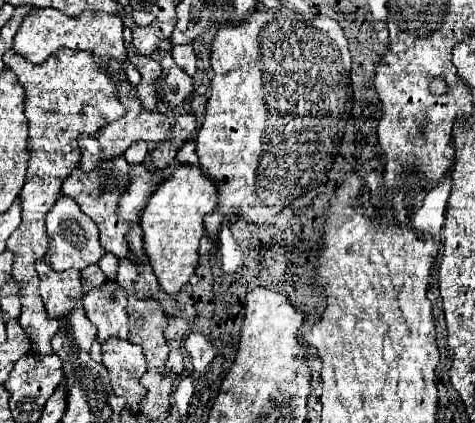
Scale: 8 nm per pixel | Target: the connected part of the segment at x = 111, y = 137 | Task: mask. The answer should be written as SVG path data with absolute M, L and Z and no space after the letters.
M121 84L121 102L125 104L127 112L123 118L115 120L115 122L109 122L107 126L103 126L99 132L95 132L93 136L85 136L81 134L79 136L79 148L81 148L81 162L79 162L79 168L83 172L91 172L99 160L111 160L115 156L121 156L133 142L139 142L139 140L145 140L145 142L163 142L169 138L169 130L171 130L171 122L165 114L159 114L159 112L147 112L139 98L137 98L137 92L135 92L135 86L133 84Z

